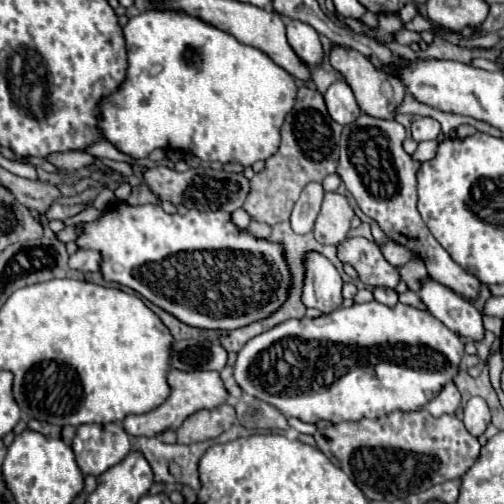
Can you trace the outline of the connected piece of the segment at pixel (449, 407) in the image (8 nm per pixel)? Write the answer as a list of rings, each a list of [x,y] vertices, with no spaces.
[[[449,383],[447,387],[441,389],[441,393],[427,403],[427,411],[431,411],[431,415],[439,417],[439,415],[455,415],[457,407],[461,405],[461,393],[457,391],[457,387],[453,383]]]

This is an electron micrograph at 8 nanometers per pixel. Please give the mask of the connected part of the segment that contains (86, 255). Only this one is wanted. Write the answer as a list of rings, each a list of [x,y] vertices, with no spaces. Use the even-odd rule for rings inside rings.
[[[79,249],[69,259],[69,265],[79,271],[99,271],[99,263],[101,263],[99,251],[91,251],[91,249]]]

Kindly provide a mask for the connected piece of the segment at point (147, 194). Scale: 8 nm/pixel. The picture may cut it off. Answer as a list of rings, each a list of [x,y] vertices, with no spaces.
[[[137,185],[133,187],[129,199],[127,199],[127,205],[133,205],[133,207],[141,207],[141,205],[147,205],[147,203],[157,203],[157,197],[145,187],[145,185]]]

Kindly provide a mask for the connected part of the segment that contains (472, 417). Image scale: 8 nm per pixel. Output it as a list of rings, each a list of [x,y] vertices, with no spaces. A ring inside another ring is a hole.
[[[471,397],[467,407],[465,407],[465,419],[463,419],[467,431],[475,437],[483,435],[487,425],[491,423],[491,411],[487,403],[481,397]]]

